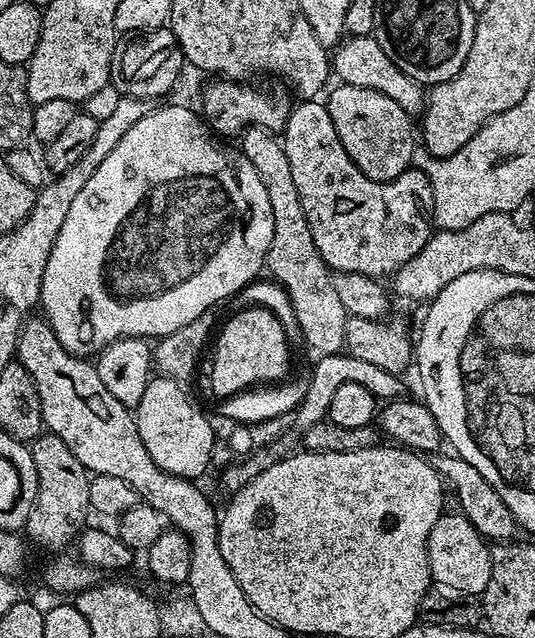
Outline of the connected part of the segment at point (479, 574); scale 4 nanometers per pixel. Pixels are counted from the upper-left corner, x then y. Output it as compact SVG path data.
M444 514L433 526L427 539L427 565L431 579L438 587L453 586L464 594L482 597L485 586L489 586L491 573L491 548L483 535L462 514Z

